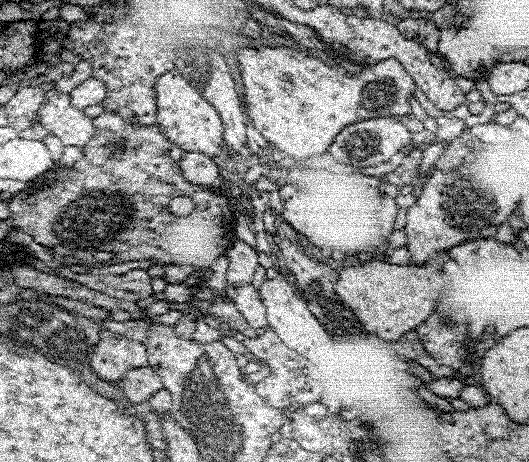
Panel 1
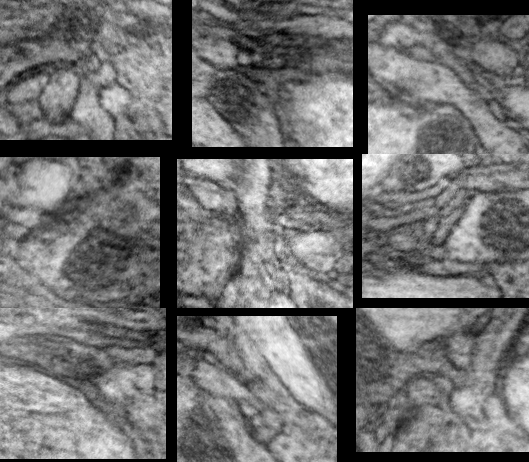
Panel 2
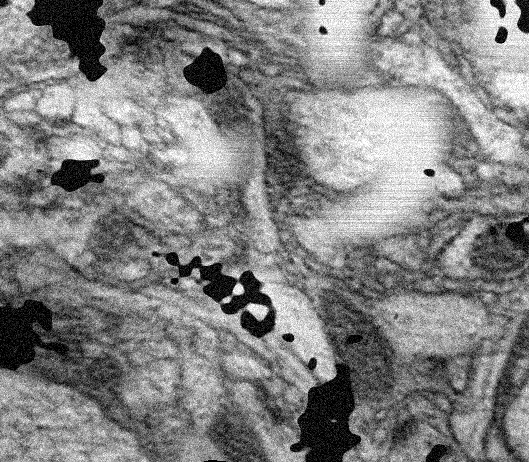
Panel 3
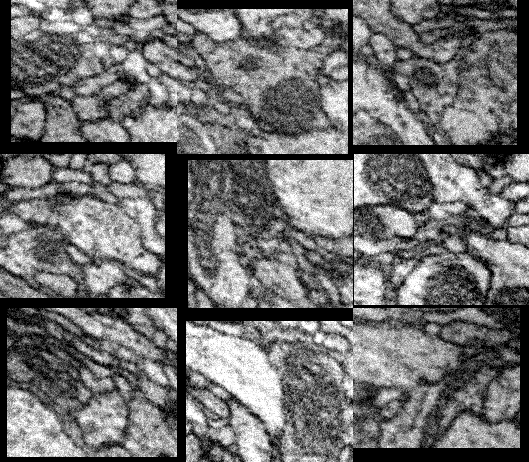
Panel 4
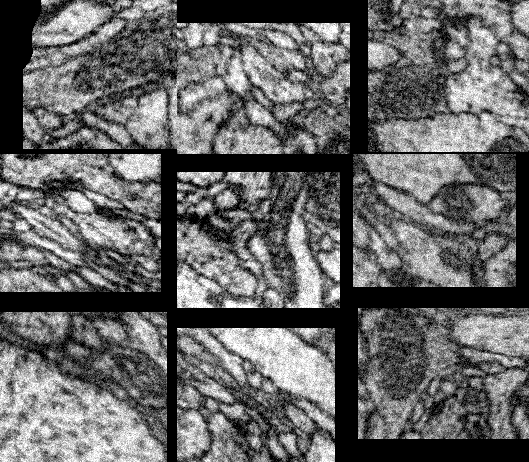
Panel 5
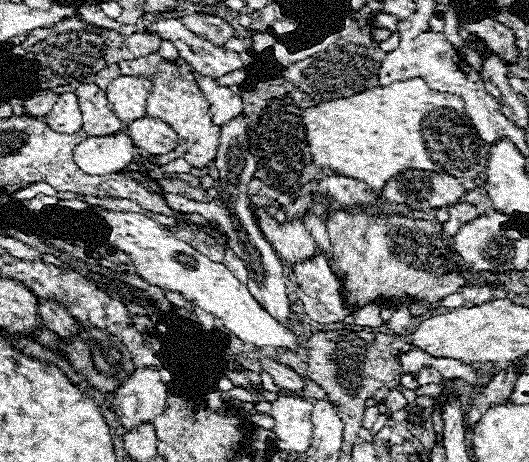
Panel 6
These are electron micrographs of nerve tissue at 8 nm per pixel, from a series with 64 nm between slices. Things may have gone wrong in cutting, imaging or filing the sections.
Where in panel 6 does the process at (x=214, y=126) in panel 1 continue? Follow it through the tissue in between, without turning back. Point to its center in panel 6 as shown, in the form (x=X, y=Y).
(x=174, y=96)

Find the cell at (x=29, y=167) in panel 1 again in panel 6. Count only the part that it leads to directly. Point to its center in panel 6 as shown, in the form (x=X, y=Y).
(x=101, y=156)

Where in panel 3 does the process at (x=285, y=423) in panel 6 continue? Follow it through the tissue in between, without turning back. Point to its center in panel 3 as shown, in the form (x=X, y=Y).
(x=294, y=370)

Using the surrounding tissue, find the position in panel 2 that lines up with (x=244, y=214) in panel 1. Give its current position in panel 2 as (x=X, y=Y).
(x=255, y=242)

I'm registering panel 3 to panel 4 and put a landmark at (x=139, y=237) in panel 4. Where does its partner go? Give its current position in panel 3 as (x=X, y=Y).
(x=202, y=214)

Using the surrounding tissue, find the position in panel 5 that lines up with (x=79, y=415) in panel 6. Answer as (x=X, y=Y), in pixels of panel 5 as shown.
(x=127, y=437)

